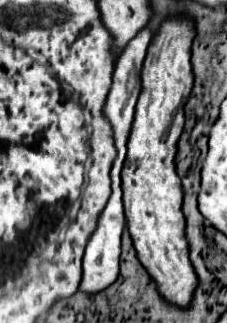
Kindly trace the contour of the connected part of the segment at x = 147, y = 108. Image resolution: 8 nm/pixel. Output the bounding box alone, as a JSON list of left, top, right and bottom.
[121,19,197,307]

